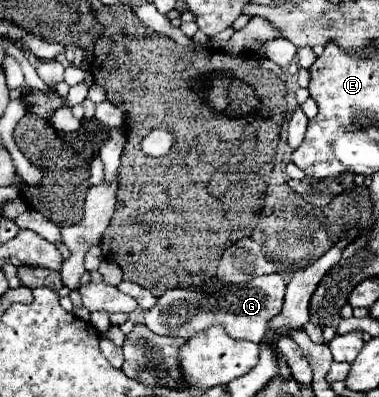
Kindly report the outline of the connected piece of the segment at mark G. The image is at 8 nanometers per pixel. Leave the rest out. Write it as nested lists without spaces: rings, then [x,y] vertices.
[[[280,274],[258,276],[246,284],[224,284],[214,292],[200,292],[200,288],[174,288],[166,290],[154,308],[146,312],[146,326],[162,336],[180,336],[190,338],[200,330],[206,330],[212,324],[226,326],[228,334],[236,340],[260,342],[264,338],[268,320],[282,310],[286,284]]]

